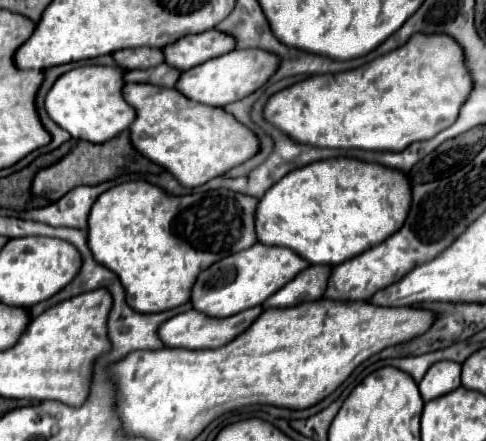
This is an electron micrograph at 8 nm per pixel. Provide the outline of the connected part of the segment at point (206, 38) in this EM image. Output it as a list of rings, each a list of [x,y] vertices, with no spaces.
[[[208,30],[200,34],[190,34],[180,38],[176,44],[170,44],[168,48],[162,48],[164,62],[178,70],[194,68],[210,58],[222,56],[234,48],[234,40],[228,34],[222,34],[218,30]]]

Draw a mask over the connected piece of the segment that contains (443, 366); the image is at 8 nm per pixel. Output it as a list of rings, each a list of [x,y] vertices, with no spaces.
[[[450,360],[436,362],[434,366],[430,366],[426,376],[418,384],[424,402],[430,402],[438,396],[456,390],[460,386],[460,368],[462,366],[458,362],[450,362]]]

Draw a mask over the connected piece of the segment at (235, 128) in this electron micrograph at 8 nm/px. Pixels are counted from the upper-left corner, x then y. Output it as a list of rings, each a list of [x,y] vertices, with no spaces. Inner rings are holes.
[[[126,84],[122,96],[136,112],[136,118],[128,126],[134,150],[150,162],[166,168],[186,188],[202,186],[258,152],[258,138],[246,126],[236,122],[222,108],[196,104],[174,88]]]

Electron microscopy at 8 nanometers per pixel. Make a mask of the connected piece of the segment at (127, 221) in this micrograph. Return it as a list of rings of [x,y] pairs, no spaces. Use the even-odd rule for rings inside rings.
[[[142,180],[124,182],[104,192],[92,206],[88,246],[94,260],[120,278],[132,310],[162,312],[190,300],[192,284],[204,268],[256,242],[256,204],[256,198],[244,194],[168,196]]]

